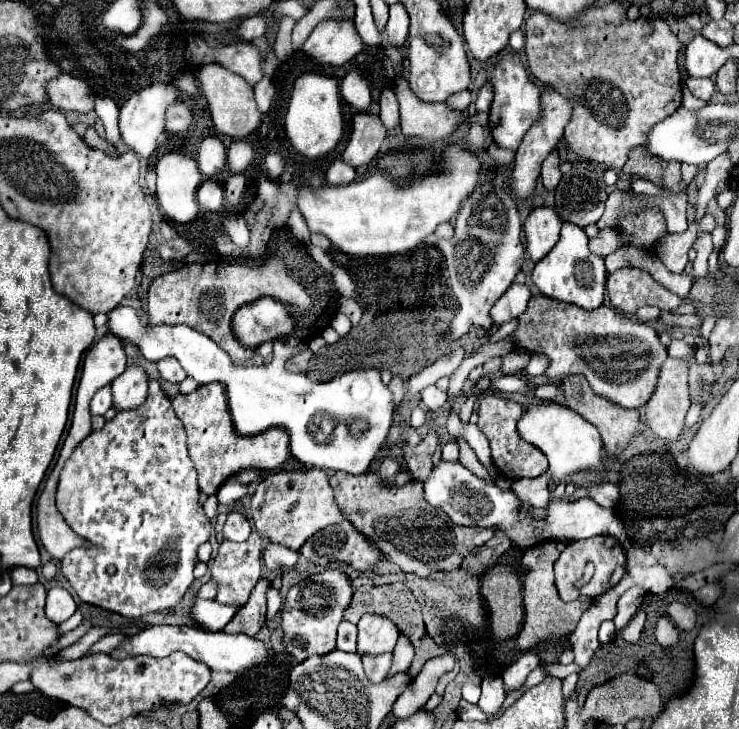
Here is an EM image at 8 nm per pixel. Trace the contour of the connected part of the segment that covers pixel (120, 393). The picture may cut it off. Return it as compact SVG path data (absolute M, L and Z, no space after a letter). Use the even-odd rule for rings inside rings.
M138 365L126 367L126 371L112 381L112 395L118 411L140 407L148 395L148 373Z

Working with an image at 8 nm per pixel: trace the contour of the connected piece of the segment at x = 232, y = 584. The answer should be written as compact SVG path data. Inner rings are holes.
M256 531L250 533L250 537L242 543L234 543L224 539L224 543L218 549L218 555L212 563L212 579L216 581L218 593L216 593L216 601L220 603L228 603L228 605L236 605L236 607L244 607L250 591L254 589L254 585L260 579L262 571L262 539Z

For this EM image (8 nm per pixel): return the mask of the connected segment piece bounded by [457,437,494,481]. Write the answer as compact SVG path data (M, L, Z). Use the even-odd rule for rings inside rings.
M459 437L457 443L460 446L460 463L466 467L466 469L472 469L472 473L476 473L478 477L482 477L482 481L494 481L494 477L482 467L482 463L478 460L476 454L471 447Z

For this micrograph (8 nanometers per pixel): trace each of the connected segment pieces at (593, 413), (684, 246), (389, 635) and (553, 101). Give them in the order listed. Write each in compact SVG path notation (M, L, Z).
M570 375L570 377L564 377L562 383L560 383L560 391L566 399L566 407L574 409L580 417L584 417L586 421L590 421L602 435L602 441L604 441L604 447L606 447L606 453L608 457L616 457L620 455L620 451L628 445L628 441L634 437L634 435L640 435L644 431L644 423L640 421L640 413L636 409L624 409L620 407L618 403L612 403L600 395L596 395L588 381L584 381L582 375Z
M708 213L698 225L690 223L690 227L684 233L664 233L664 237L660 237L654 243L654 253L672 273L682 273L688 263L688 249L692 247L696 235L700 231L712 231L714 225L716 217Z
M364 613L358 621L358 653L386 653L392 651L396 645L396 639L400 635L398 627L382 615Z
M544 85L542 95L540 95L540 117L538 121L528 129L528 133L524 135L518 151L516 151L516 159L514 159L514 175L512 175L512 189L516 193L518 199L526 199L528 195L532 195L536 179L540 175L540 165L546 159L546 155L556 147L556 143L560 141L564 127L568 125L568 121L572 119L572 103L562 97L554 87Z

